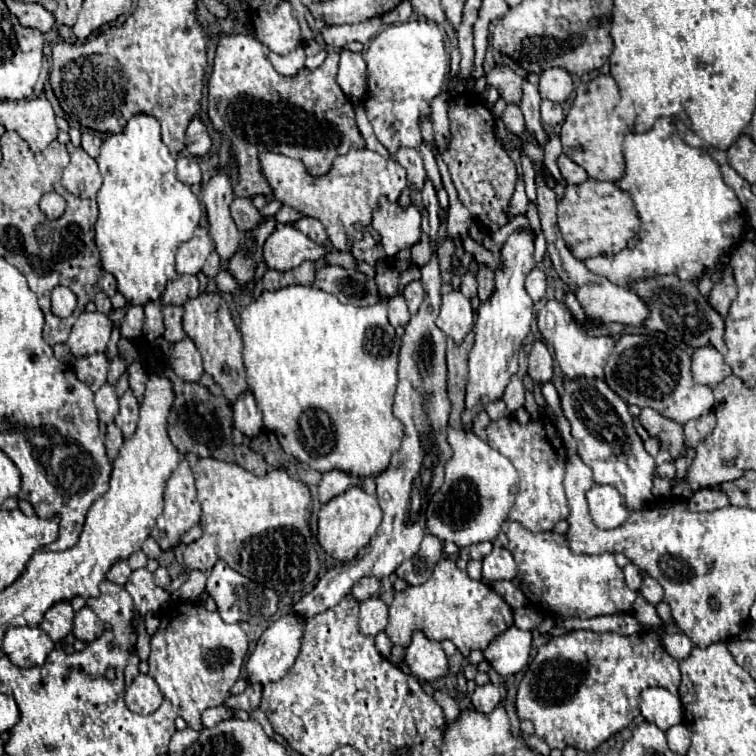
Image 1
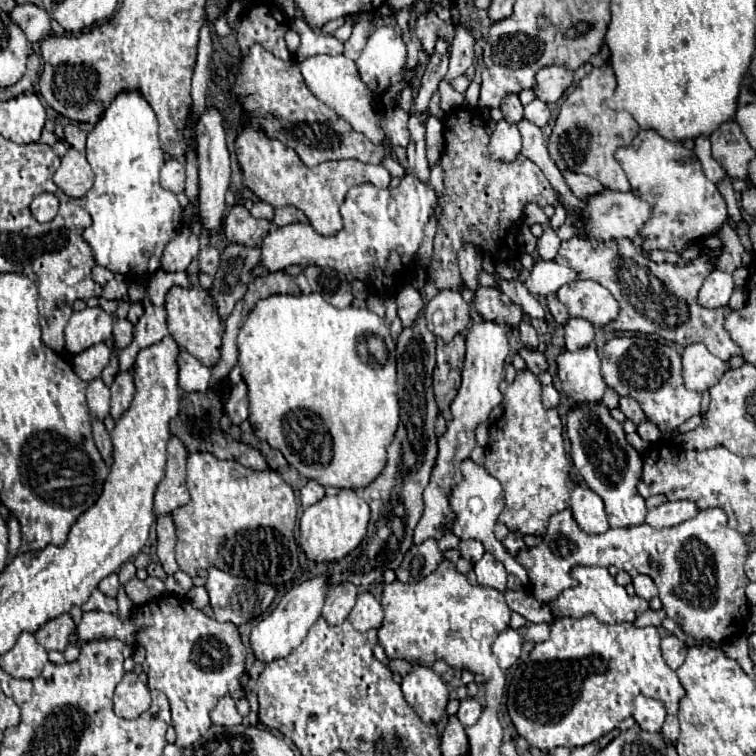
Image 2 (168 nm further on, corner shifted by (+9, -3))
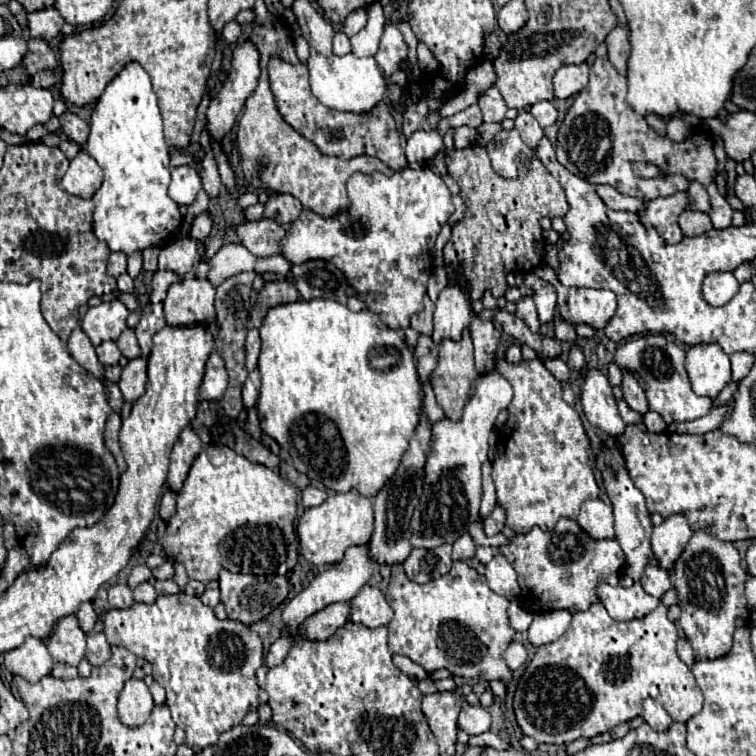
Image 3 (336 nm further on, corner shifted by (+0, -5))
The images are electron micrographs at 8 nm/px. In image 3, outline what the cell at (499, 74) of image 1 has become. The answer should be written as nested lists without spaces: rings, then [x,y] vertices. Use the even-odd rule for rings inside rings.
[[[523,111],[517,115],[515,119],[515,129],[521,133],[523,141],[535,149],[535,145],[539,145],[539,137],[543,137],[543,129],[539,127],[539,123],[535,121],[535,117],[529,111]]]

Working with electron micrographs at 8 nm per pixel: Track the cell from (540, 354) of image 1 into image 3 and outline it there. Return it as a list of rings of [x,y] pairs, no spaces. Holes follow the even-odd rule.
[[[523,297],[517,301],[517,313],[515,313],[531,331],[539,333],[541,331],[541,321],[539,321],[539,315],[537,315],[537,309],[535,309],[535,303],[531,297]]]

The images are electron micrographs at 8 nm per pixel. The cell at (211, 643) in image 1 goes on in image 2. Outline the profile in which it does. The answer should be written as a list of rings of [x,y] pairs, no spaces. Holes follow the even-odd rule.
[[[164,595],[162,599],[150,599],[142,607],[136,607],[126,621],[120,619],[118,613],[84,613],[76,635],[82,641],[120,639],[124,645],[132,647],[138,643],[146,649],[142,669],[148,677],[147,686],[168,697],[172,727],[176,729],[176,745],[180,749],[192,745],[210,729],[210,711],[222,697],[230,695],[238,701],[248,693],[240,683],[246,673],[246,647],[240,639],[238,627],[234,623],[218,623],[216,619],[206,617],[200,609],[192,607],[186,597]]]

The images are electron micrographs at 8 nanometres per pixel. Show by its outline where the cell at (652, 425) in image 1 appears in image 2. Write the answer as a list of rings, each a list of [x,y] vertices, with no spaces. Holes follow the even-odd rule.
[[[626,395],[626,397],[620,397],[620,411],[622,411],[628,419],[632,419],[634,423],[642,423],[642,421],[646,419],[646,415],[644,415],[642,409],[640,409],[640,403],[638,403],[636,399],[630,399],[628,395]]]

